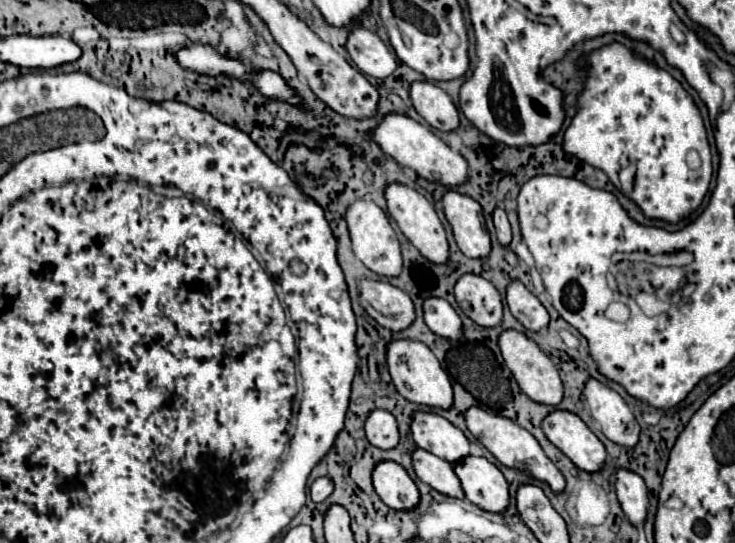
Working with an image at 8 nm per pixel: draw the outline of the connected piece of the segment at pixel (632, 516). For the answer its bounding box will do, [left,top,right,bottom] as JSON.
[616,467,648,525]

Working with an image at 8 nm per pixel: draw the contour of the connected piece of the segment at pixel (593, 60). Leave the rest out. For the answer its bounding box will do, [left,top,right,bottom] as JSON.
[562,43,712,223]

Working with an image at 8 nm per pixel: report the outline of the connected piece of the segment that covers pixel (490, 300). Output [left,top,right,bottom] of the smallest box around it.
[454,273,502,327]

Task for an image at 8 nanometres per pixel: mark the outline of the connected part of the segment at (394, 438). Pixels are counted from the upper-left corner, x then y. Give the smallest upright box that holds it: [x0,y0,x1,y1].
[364,409,400,449]

